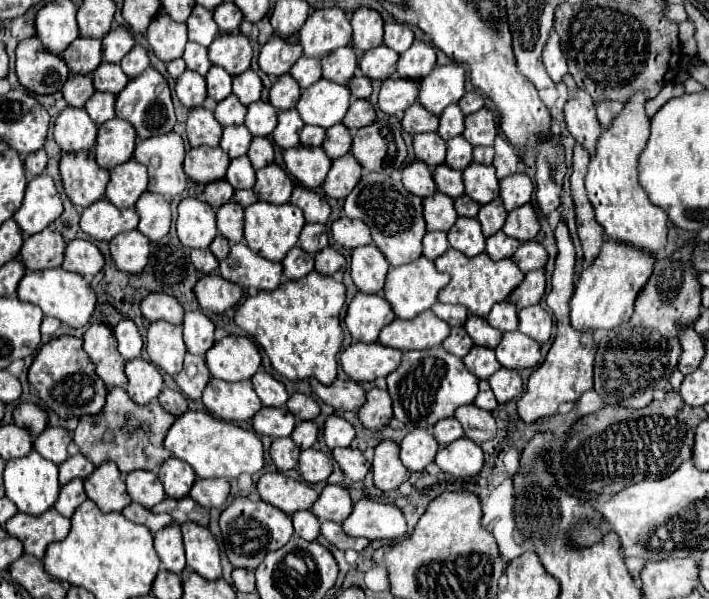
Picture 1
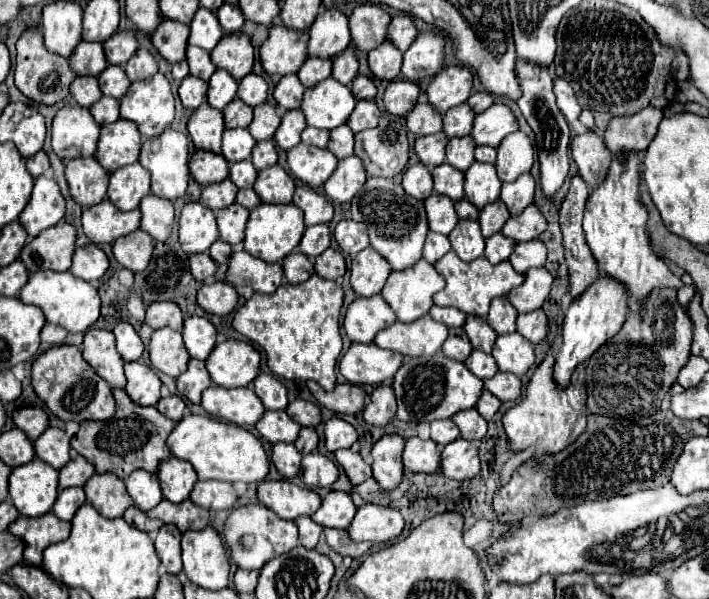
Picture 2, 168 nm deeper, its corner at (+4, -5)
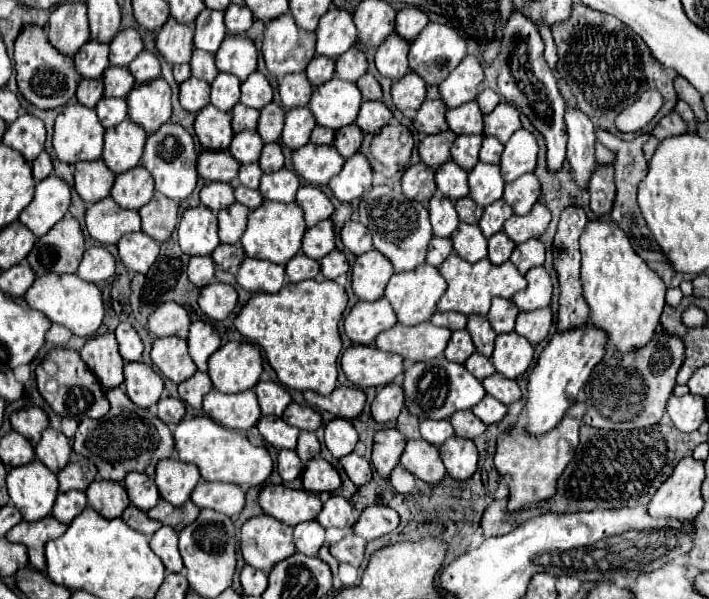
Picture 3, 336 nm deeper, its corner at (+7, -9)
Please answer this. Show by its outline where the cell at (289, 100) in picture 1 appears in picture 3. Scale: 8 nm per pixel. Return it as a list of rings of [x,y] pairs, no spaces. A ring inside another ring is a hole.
[[[291,73],[283,77],[279,83],[279,97],[285,109],[295,109],[295,107],[305,107],[307,101],[311,99],[311,83],[307,81],[305,73]]]

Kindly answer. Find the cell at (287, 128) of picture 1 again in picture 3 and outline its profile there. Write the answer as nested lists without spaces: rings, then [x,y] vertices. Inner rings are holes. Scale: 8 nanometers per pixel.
[[[307,107],[291,109],[285,115],[285,127],[281,133],[281,143],[295,151],[309,141],[309,133],[313,127],[315,127],[315,117],[311,117],[311,111]]]

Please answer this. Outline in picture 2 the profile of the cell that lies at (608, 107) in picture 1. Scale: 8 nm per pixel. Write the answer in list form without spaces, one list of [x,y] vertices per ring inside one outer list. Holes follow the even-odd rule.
[[[646,107],[632,117],[614,117],[604,133],[606,147],[616,155],[634,151],[642,159],[650,141],[658,133],[658,123],[662,117],[662,111],[654,107]]]

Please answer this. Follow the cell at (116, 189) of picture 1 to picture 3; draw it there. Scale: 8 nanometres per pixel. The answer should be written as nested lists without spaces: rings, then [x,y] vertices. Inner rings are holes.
[[[141,165],[117,175],[111,197],[123,209],[141,209],[153,197],[153,177]]]

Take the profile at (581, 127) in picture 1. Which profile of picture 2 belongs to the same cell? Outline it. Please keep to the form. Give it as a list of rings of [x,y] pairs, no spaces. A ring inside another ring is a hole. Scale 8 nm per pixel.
[[[592,131],[574,137],[570,151],[574,163],[578,165],[578,175],[584,179],[588,189],[594,191],[606,179],[614,155],[608,151],[602,137]]]

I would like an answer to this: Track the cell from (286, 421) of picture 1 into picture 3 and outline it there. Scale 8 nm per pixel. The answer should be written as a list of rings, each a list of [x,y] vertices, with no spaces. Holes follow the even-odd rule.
[[[263,415],[257,423],[257,429],[259,429],[261,437],[275,449],[295,449],[295,445],[297,445],[299,429],[285,423],[281,417]]]

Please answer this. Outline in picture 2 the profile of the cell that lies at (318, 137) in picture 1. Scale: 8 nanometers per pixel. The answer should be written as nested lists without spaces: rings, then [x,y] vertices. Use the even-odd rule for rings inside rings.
[[[306,127],[302,133],[302,141],[308,145],[316,145],[316,147],[326,147],[330,139],[330,133],[326,133],[324,129],[314,129],[314,127]]]

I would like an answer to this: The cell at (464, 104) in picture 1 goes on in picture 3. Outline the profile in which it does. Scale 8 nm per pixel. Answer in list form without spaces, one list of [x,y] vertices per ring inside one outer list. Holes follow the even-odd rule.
[[[483,89],[483,91],[477,95],[477,103],[479,103],[479,107],[481,107],[481,111],[483,111],[485,115],[491,113],[499,101],[501,101],[499,95],[497,95],[495,91],[491,91],[491,89]]]

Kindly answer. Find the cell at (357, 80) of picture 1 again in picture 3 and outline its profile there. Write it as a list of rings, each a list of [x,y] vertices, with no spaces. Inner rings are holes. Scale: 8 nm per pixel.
[[[365,73],[357,81],[357,87],[359,87],[359,91],[361,91],[361,95],[363,95],[365,101],[367,99],[381,99],[381,87],[379,87],[379,83],[375,81],[375,77],[371,73]]]

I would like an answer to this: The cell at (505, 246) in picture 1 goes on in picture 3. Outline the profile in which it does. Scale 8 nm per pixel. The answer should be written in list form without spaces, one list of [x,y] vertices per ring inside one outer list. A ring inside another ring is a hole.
[[[499,231],[489,239],[489,255],[487,255],[487,259],[493,265],[501,265],[511,257],[513,249],[515,249],[515,243],[503,231]]]

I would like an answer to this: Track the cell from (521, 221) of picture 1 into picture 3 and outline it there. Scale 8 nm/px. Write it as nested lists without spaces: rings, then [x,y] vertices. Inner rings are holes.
[[[535,203],[527,215],[523,215],[523,217],[513,215],[503,225],[503,231],[509,239],[513,239],[519,245],[519,243],[525,243],[529,239],[539,239],[545,233],[549,221],[551,221],[549,209],[541,203]]]

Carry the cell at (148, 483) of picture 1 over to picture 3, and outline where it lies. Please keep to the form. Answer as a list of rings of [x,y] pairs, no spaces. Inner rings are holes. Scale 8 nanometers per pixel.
[[[129,473],[125,477],[125,489],[129,493],[131,503],[137,509],[143,509],[145,513],[157,505],[159,501],[159,493],[157,493],[157,485],[151,477],[143,475],[143,473]]]

